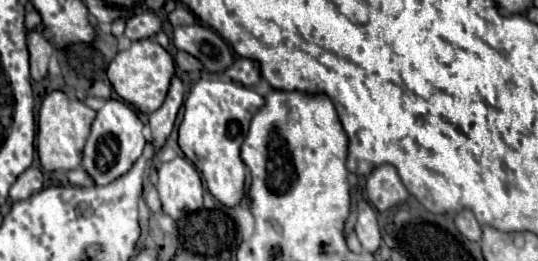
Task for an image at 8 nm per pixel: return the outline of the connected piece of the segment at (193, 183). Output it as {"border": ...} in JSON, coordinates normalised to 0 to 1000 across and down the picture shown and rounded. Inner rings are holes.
{"border":[[[331,598],[305,621],[294,644],[294,743],[301,766],[301,805],[331,843],[346,812],[364,812],[375,797],[375,690],[364,636]]]}

